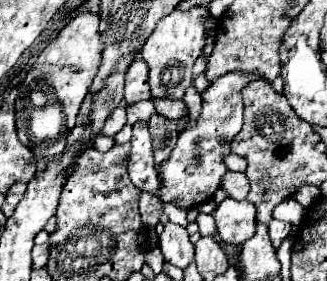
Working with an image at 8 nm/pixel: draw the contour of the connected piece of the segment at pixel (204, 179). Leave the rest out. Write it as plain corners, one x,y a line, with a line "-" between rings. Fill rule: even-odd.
226,74
212,82
202,94
202,114
198,120
188,120
186,128
180,132
178,142
166,162
160,166
160,196
180,196
186,206
198,206
212,198
220,188
220,178
226,172
222,158
230,152
230,142
242,128
242,96
240,90
250,80
256,80
256,74

